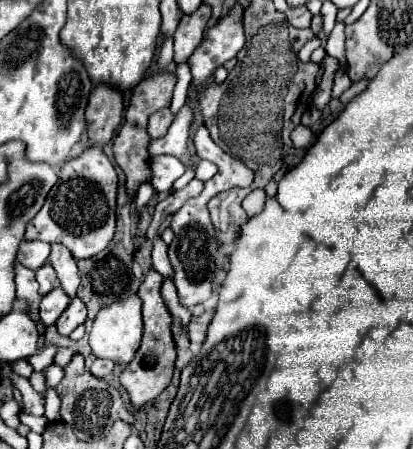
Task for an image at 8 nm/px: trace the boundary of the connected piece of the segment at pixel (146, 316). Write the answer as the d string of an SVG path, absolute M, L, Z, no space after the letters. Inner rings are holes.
M151 269L145 277L145 281L141 283L137 295L143 301L143 339L141 339L141 347L135 353L135 359L127 365L127 369L121 373L119 381L121 385L127 389L131 403L135 407L145 405L147 401L155 399L169 383L173 377L173 369L175 369L175 341L171 335L171 313L167 311L167 305L161 297L161 285L163 285L163 277L161 273L157 273L155 269Z

